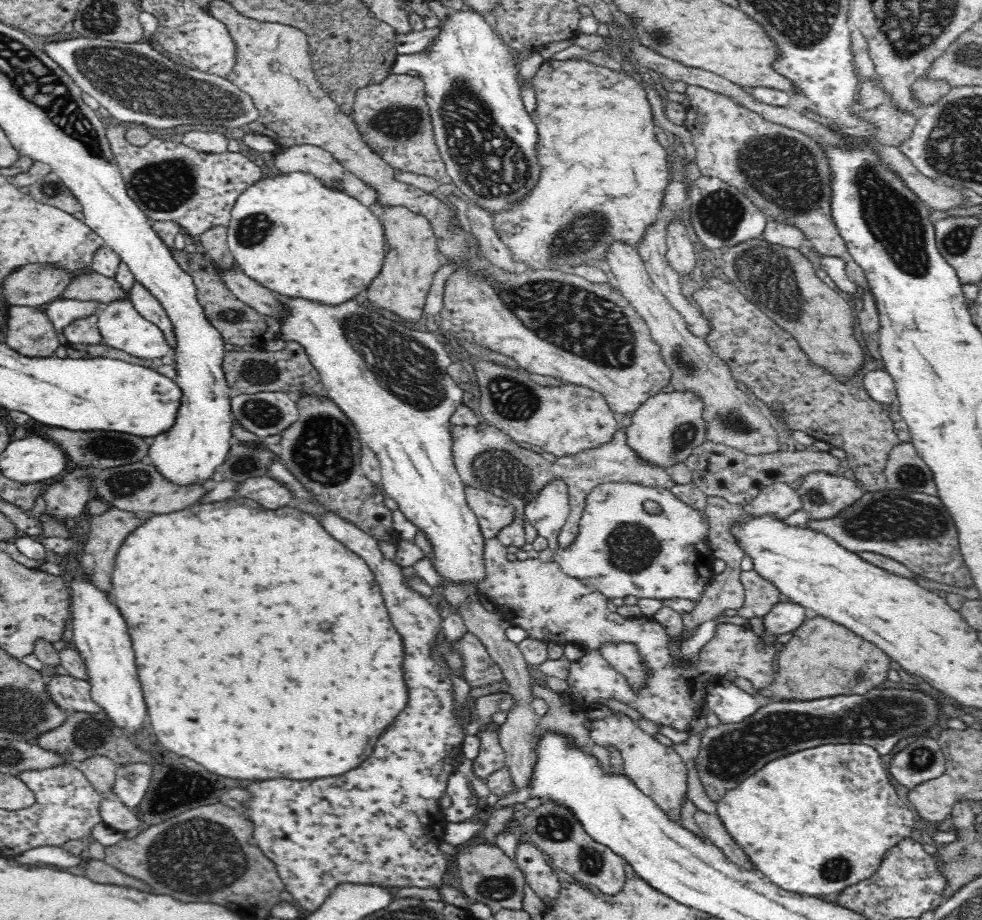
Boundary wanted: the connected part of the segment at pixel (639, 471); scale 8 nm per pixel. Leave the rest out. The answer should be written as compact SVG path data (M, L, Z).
M454 426L450 428L452 434L452 458L456 472L460 474L464 484L470 484L474 488L488 490L510 504L514 504L514 522L508 524L498 532L498 542L502 542L506 548L516 546L522 548L526 544L526 530L524 530L524 518L526 516L526 506L536 498L536 494L546 486L546 482L558 478L564 480L570 488L570 518L568 522L560 528L558 534L558 548L566 548L572 544L572 540L578 538L580 532L580 522L584 518L586 510L586 494L602 482L636 482L642 486L662 486L672 490L678 486L672 478L672 472L648 462L642 458L630 444L628 444L628 432L618 430L612 434L612 438L600 446L594 446L590 450L576 452L572 456L556 456L554 462L546 460L542 454L534 454L526 448L520 448L510 436L506 436L502 430L494 426Z

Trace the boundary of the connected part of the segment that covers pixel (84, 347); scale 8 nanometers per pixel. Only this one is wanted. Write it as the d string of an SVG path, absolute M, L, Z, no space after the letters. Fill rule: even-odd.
M68 344L66 346L66 354L72 360L96 360L96 358L108 358L108 360L120 360L120 362L130 362L130 364L144 364L148 370L154 370L154 366L158 366L156 360L138 360L134 356L128 356L124 350L116 350L112 346L94 346L94 344Z

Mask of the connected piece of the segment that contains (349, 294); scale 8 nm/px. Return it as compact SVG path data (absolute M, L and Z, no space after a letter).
M306 170L260 176L258 180L246 184L240 190L230 214L228 246L236 262L240 262L248 276L262 282L274 294L338 304L346 298L356 298L370 286L374 274L382 268L386 230L376 214L376 208L368 208L346 190L328 184L324 178Z

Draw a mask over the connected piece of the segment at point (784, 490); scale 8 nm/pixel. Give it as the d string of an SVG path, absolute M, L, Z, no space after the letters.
M776 482L768 486L764 492L760 492L752 508L748 510L748 514L776 512L776 514L782 514L782 518L788 518L790 514L802 508L804 508L804 500L802 500L800 490L796 490L788 482Z

